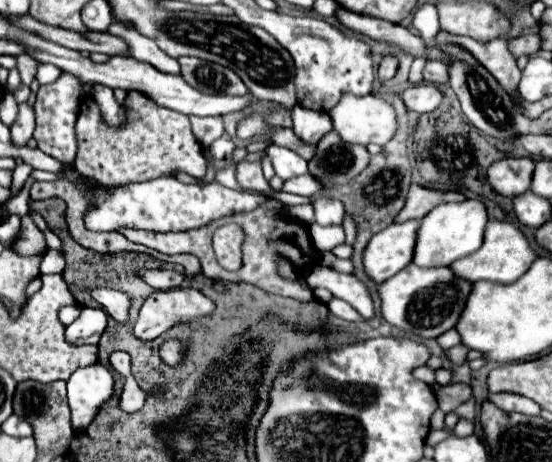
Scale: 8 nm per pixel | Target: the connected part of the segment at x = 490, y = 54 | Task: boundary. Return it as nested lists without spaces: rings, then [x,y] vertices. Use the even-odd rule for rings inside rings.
[[[441,30],[437,34],[437,42],[451,42],[467,48],[479,62],[483,62],[483,66],[499,80],[499,84],[507,92],[513,92],[517,88],[521,70],[517,68],[511,52],[507,50],[507,40],[497,38],[485,44],[485,42],[475,42],[473,38],[467,38],[467,36],[455,36]]]

